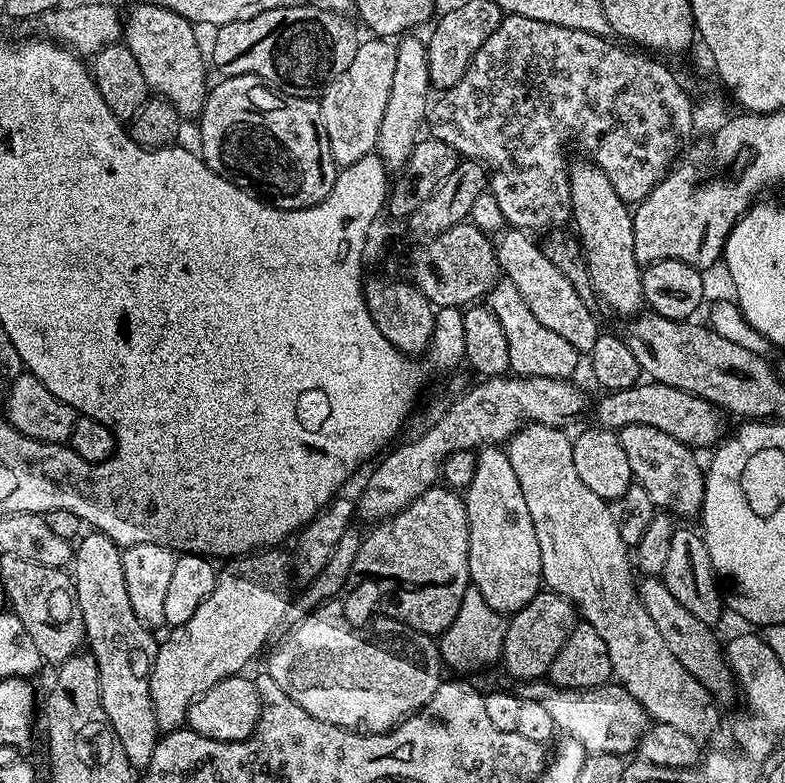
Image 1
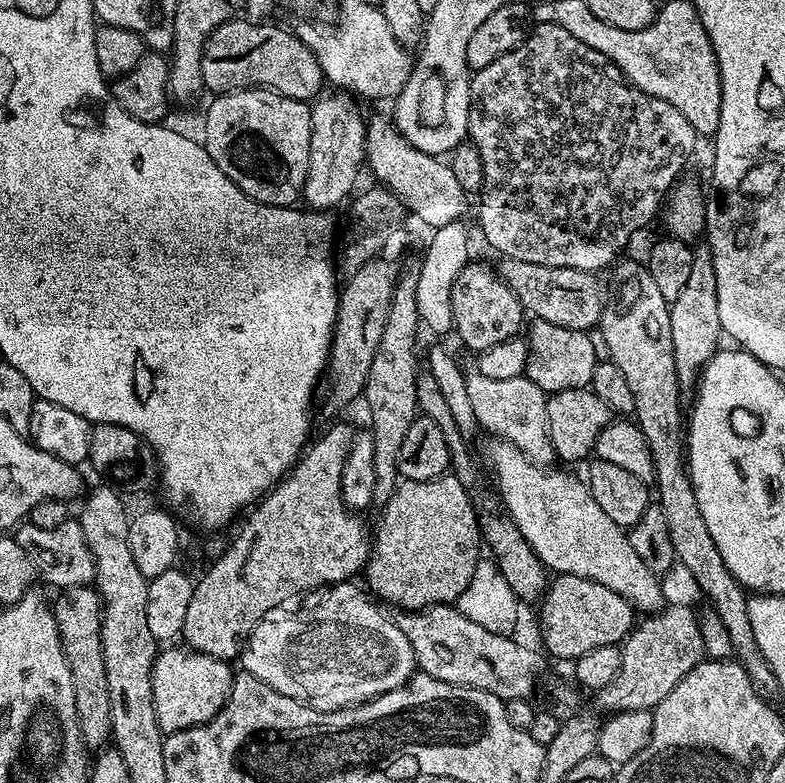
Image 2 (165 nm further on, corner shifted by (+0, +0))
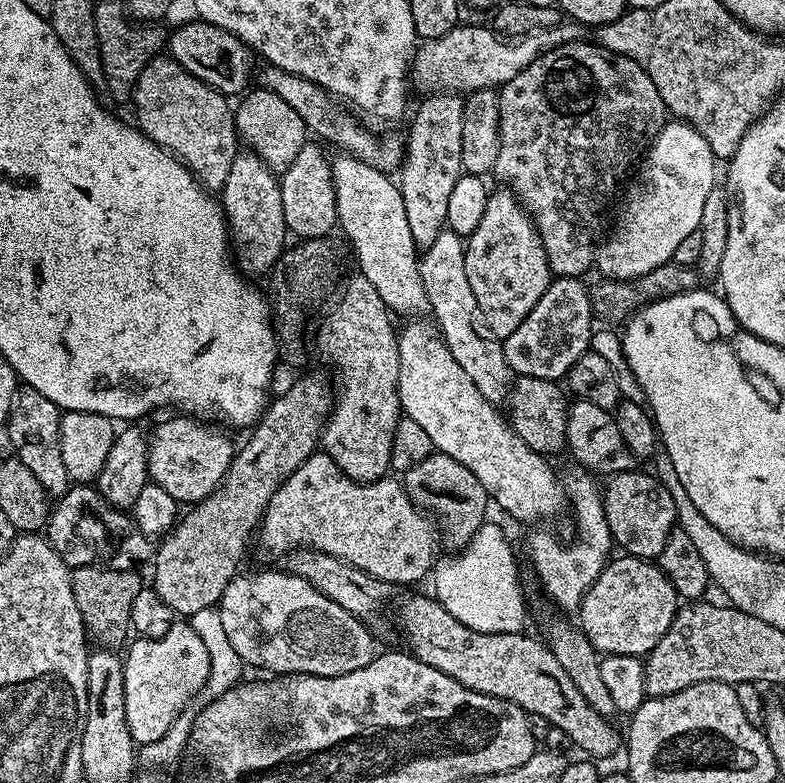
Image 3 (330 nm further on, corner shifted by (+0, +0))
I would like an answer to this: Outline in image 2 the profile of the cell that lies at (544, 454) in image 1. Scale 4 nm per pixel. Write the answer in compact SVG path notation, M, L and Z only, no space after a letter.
M472 370L464 377L466 394L470 398L474 418L481 429L492 432L493 437L510 442L532 464L551 465L556 460L556 452L552 449L548 423L546 422L546 406L548 396L534 382L524 376L515 376L505 380L486 378L478 370Z

